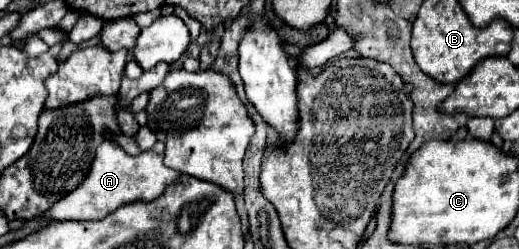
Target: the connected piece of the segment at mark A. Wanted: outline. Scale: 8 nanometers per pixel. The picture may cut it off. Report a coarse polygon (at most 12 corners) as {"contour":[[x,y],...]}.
{"contour":[[99,145],[83,183],[45,215],[93,221],[177,183],[163,155]]}

